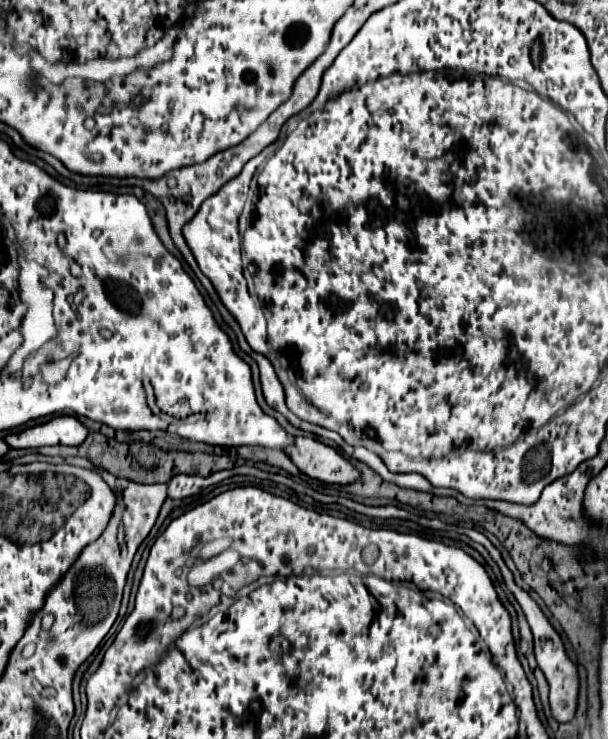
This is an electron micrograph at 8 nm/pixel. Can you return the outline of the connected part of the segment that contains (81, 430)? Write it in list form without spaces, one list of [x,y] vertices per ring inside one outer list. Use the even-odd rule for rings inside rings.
[[[57,416],[45,424],[25,428],[5,436],[11,448],[39,448],[39,446],[79,446],[87,438],[87,428],[73,416]]]

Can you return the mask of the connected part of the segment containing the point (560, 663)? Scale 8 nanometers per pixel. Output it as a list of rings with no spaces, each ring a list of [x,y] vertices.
[[[513,579],[506,581],[508,589],[514,595],[516,601],[523,608],[527,622],[533,630],[535,636],[535,658],[539,668],[543,670],[551,692],[549,692],[549,700],[551,700],[551,712],[555,716],[557,722],[571,722],[575,718],[577,712],[577,698],[579,698],[579,674],[577,674],[577,664],[567,656],[565,652],[565,644],[561,640],[561,636],[557,634],[557,630],[551,626],[551,622],[547,620],[547,616],[543,614],[543,610],[537,606],[537,603],[530,597],[527,591],[515,584]]]

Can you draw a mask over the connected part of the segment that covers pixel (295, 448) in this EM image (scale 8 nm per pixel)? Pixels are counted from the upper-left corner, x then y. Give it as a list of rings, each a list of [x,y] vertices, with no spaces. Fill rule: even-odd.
[[[297,436],[283,452],[309,478],[329,484],[349,484],[355,480],[355,468],[339,452],[315,438]]]

